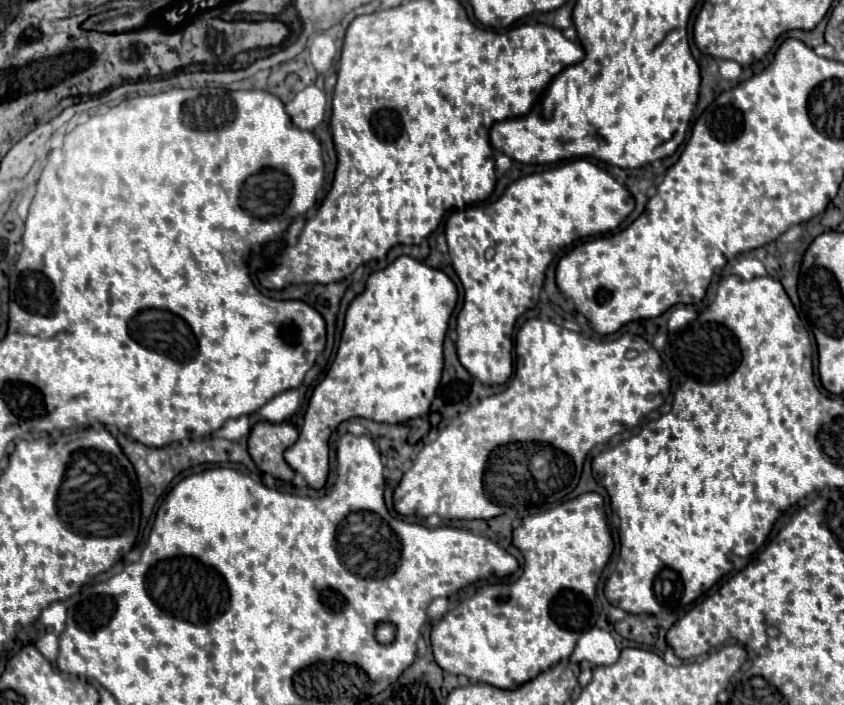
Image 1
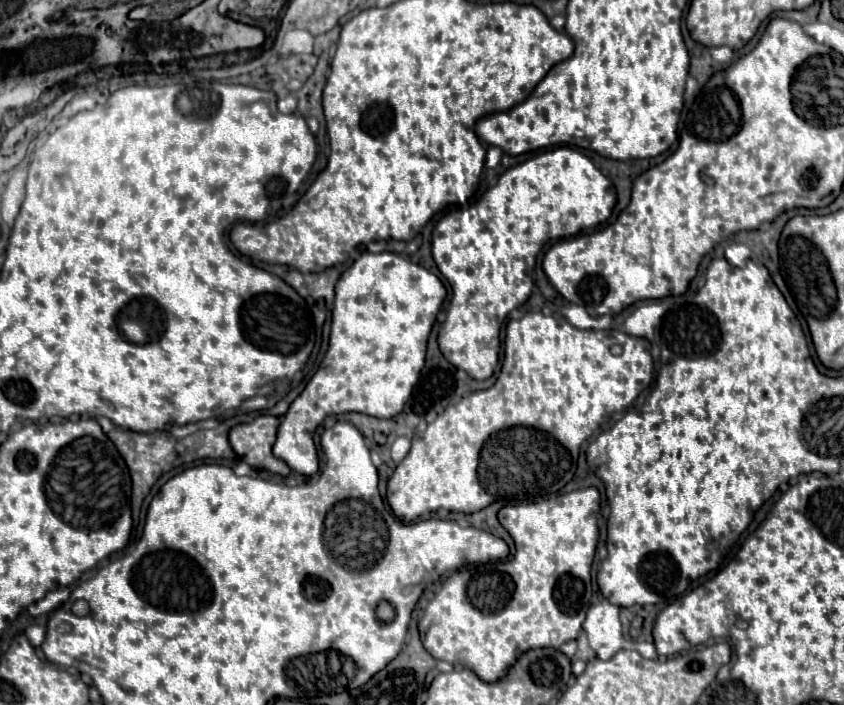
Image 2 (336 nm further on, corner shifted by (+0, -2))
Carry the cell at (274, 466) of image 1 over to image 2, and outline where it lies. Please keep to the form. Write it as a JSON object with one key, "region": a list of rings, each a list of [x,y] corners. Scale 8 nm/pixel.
{"region":[[[260,415],[252,423],[232,427],[228,439],[234,453],[240,459],[246,459],[250,467],[268,469],[272,473],[286,477],[290,473],[290,467],[272,455],[276,431],[278,431],[278,419],[272,415]]]}

